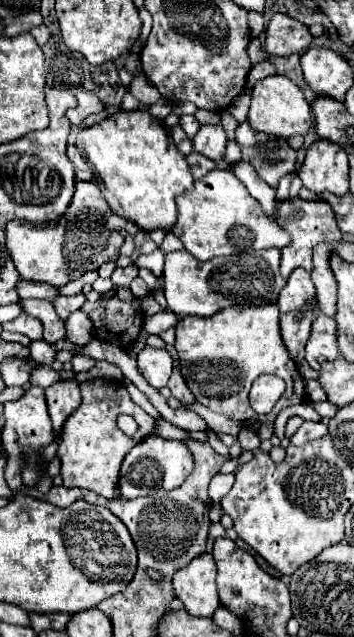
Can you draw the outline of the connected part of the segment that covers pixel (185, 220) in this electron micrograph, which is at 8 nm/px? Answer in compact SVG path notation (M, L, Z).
M215 168L207 176L195 180L193 190L183 192L177 198L177 222L171 232L185 244L185 250L191 252L201 262L207 262L215 256L241 254L249 250L265 250L265 248L285 248L291 238L277 224L277 208L281 200L275 204L275 216L263 214L259 202L247 192L243 182L235 178L233 172Z

